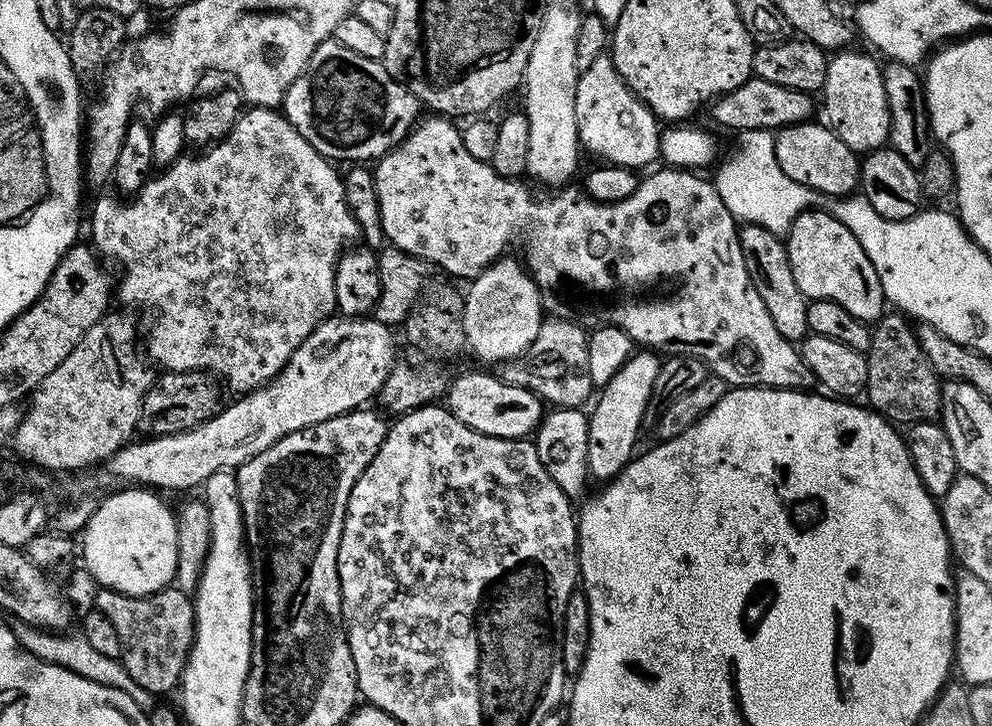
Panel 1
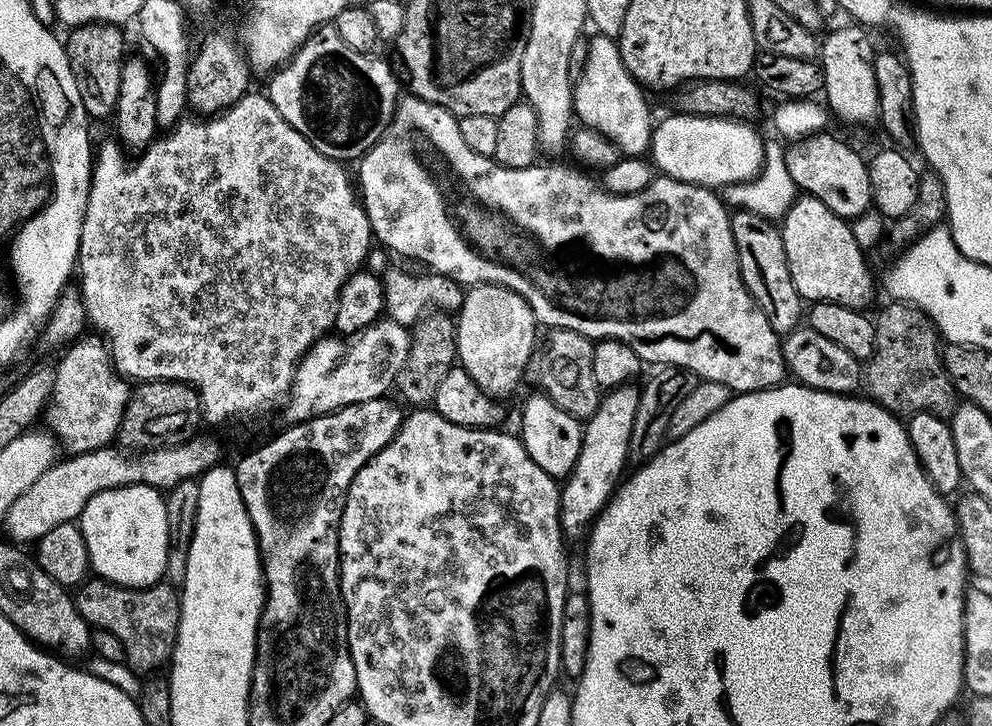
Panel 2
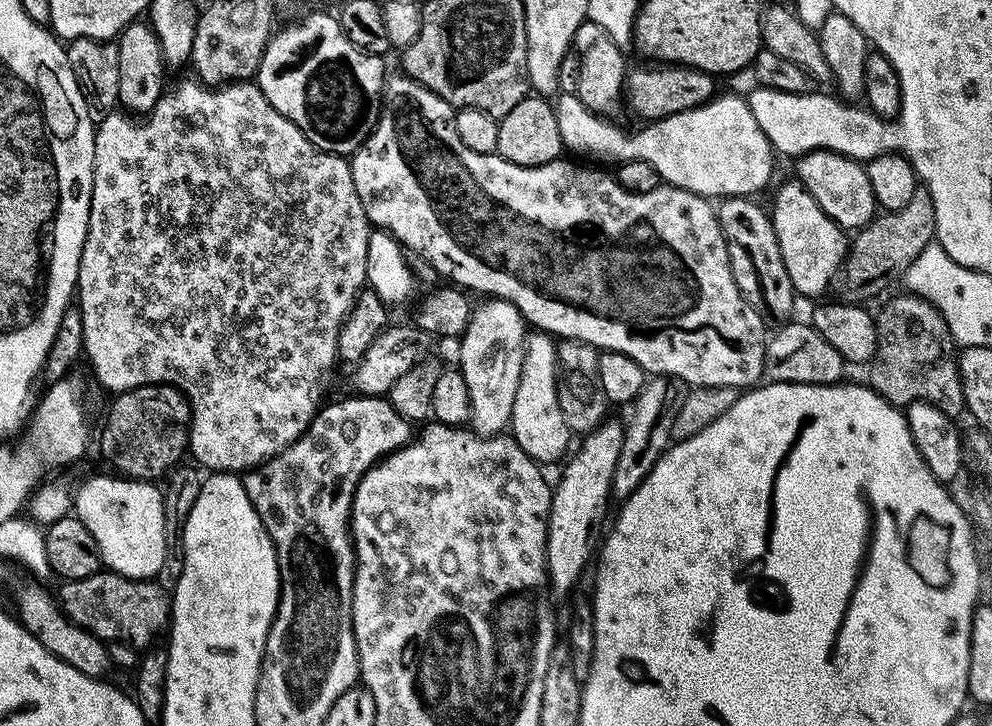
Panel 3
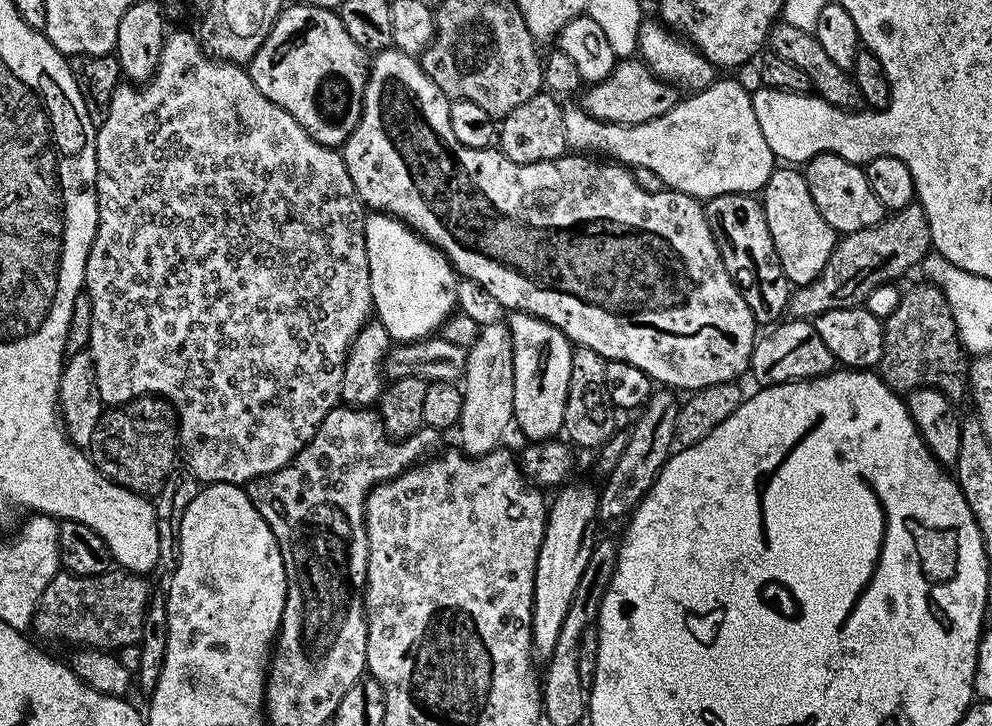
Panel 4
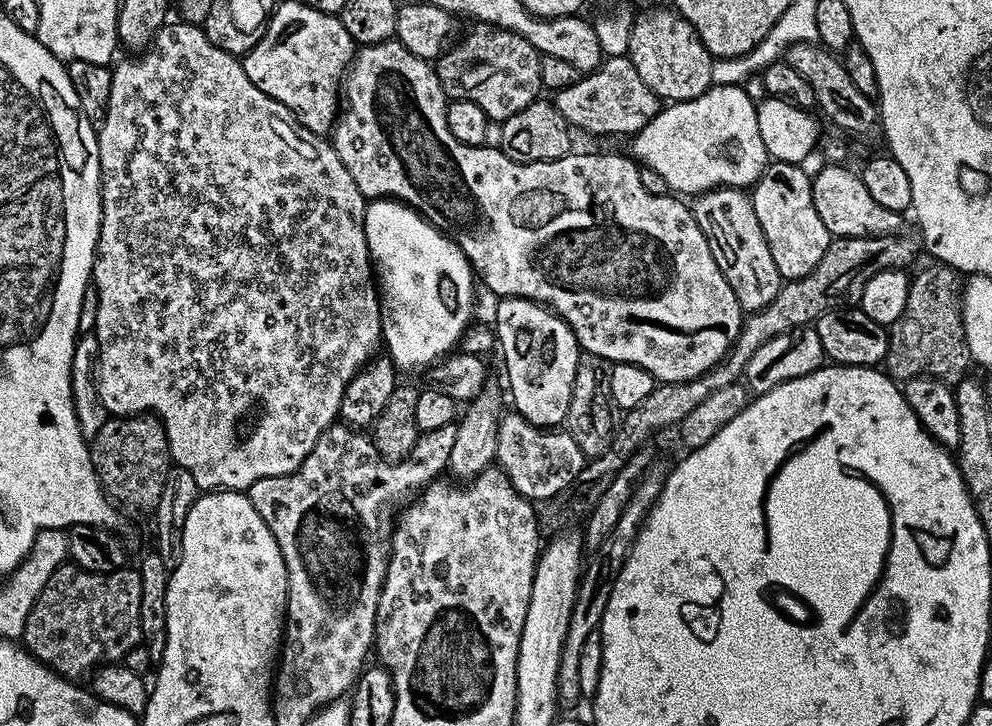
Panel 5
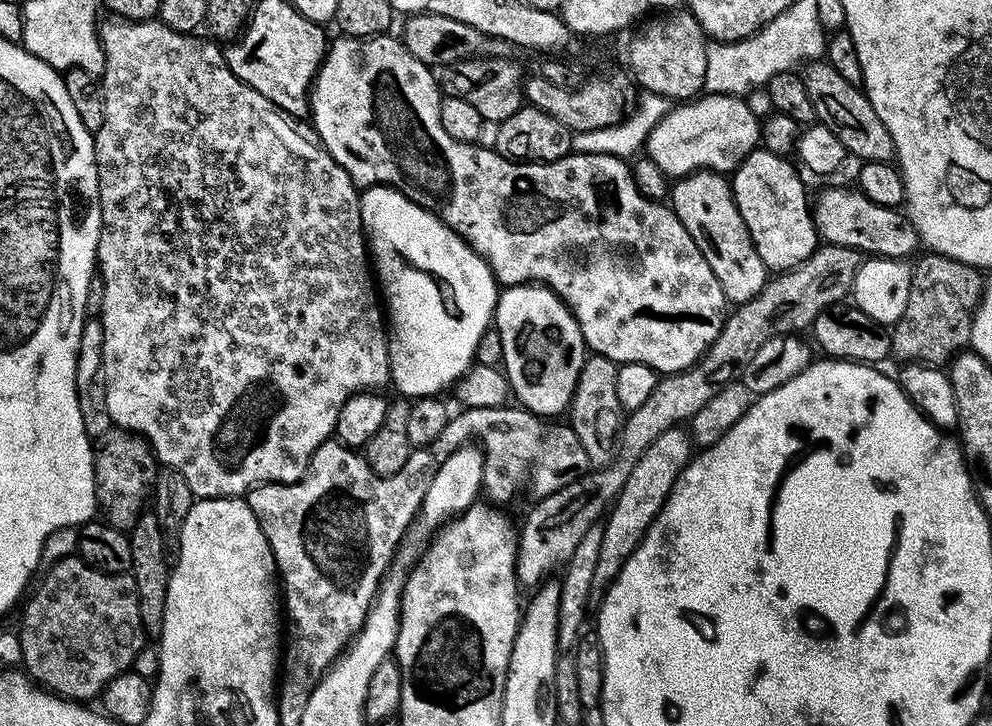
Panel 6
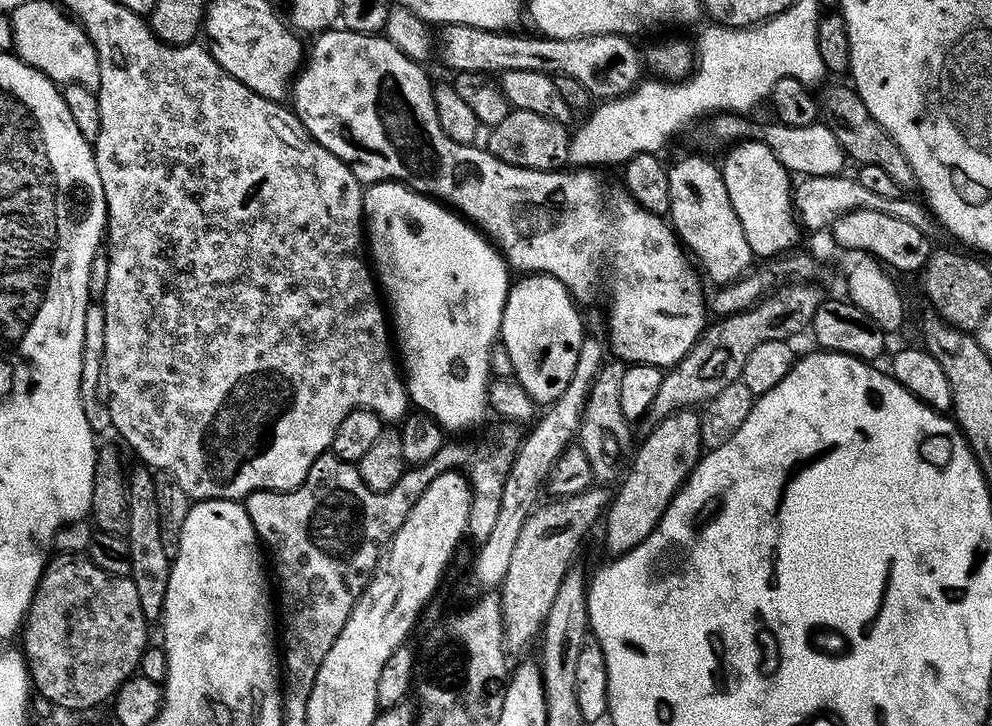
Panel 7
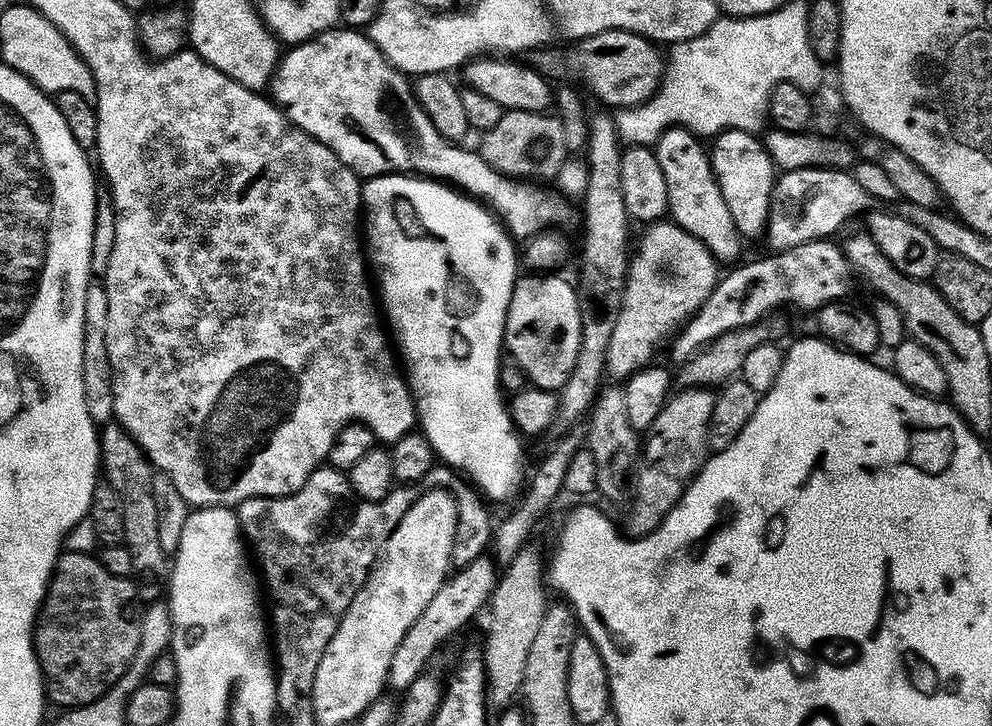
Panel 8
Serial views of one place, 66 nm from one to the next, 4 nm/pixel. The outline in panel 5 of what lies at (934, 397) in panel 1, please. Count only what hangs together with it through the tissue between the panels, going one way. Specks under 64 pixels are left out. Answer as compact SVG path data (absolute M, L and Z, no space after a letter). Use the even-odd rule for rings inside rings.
M939 262L929 263L929 268L921 270L917 276L911 277L906 298L906 310L890 326L888 334L888 352L884 356L883 367L887 375L897 382L903 382L919 376L933 376L942 382L956 385L969 375L968 367L973 367L974 361L964 333L964 313L962 300L958 293L962 288L962 276L954 268Z

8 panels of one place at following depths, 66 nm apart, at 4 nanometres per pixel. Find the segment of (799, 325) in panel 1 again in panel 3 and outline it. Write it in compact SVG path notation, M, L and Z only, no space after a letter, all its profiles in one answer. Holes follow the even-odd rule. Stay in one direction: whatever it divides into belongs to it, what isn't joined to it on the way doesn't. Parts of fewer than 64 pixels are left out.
M730 196L719 205L720 229L728 247L732 277L746 302L768 326L783 326L793 319L792 307L798 294L786 274L786 262L782 262L782 250L778 250L778 238L774 234L771 215L747 196Z

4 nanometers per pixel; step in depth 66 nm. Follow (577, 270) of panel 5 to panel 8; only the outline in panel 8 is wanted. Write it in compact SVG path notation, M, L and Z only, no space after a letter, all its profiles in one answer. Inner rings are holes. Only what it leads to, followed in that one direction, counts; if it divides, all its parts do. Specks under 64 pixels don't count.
M337 26L311 36L303 44L289 47L281 55L272 74L270 96L276 107L297 128L325 144L357 176L371 178L389 174L411 174L447 182L487 205L507 228L508 235L517 241L527 241L529 236L534 236L549 226L556 226L552 224L568 216L569 201L559 191L536 182L503 176L487 164L479 151L472 149L471 152L468 148L460 148L464 146L459 143L442 138L442 134L434 130L434 122L430 122L426 110L422 110L422 106L416 103L413 81L396 69L363 31Z

